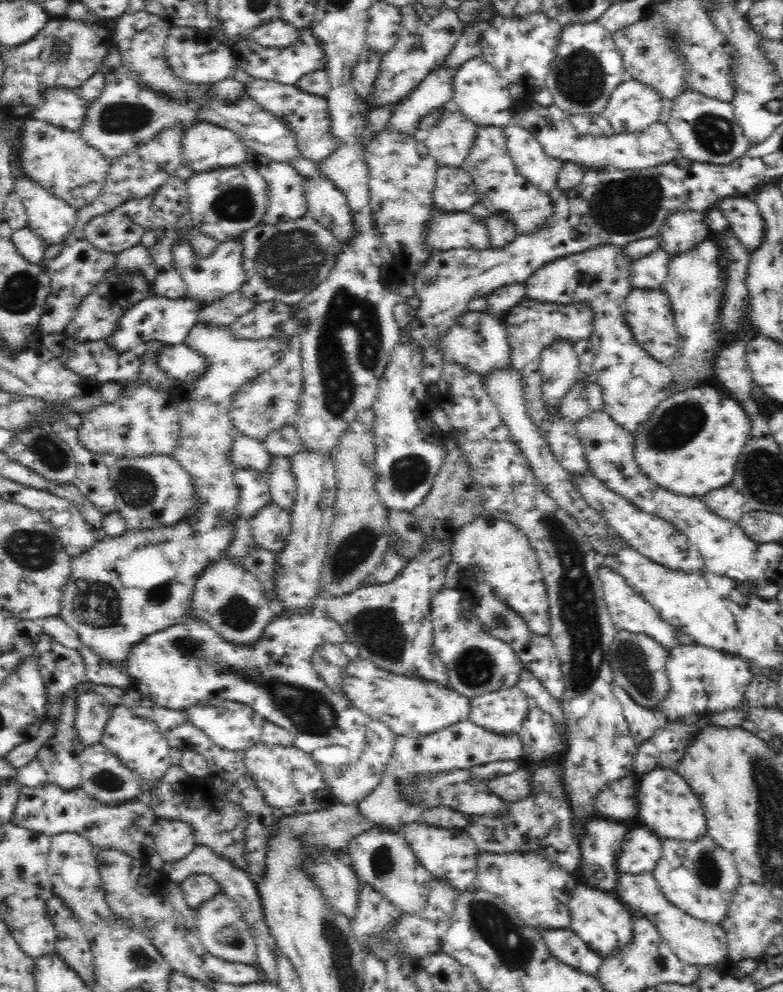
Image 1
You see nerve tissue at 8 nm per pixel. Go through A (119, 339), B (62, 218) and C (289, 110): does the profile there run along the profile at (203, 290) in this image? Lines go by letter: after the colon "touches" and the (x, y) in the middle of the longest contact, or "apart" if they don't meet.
A: touches (194, 299)
B: apart
C: apart

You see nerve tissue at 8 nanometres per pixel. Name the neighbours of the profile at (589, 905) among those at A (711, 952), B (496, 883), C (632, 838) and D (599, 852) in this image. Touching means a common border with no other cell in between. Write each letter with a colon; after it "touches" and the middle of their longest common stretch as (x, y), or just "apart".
A: touches (621, 901)
B: touches (568, 907)
C: apart
D: touches (600, 889)

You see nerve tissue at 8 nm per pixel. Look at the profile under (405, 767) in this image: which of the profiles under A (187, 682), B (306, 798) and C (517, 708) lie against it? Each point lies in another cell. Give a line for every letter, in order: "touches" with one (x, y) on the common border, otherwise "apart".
A: touches (393, 747)
B: apart
C: touches (489, 730)

